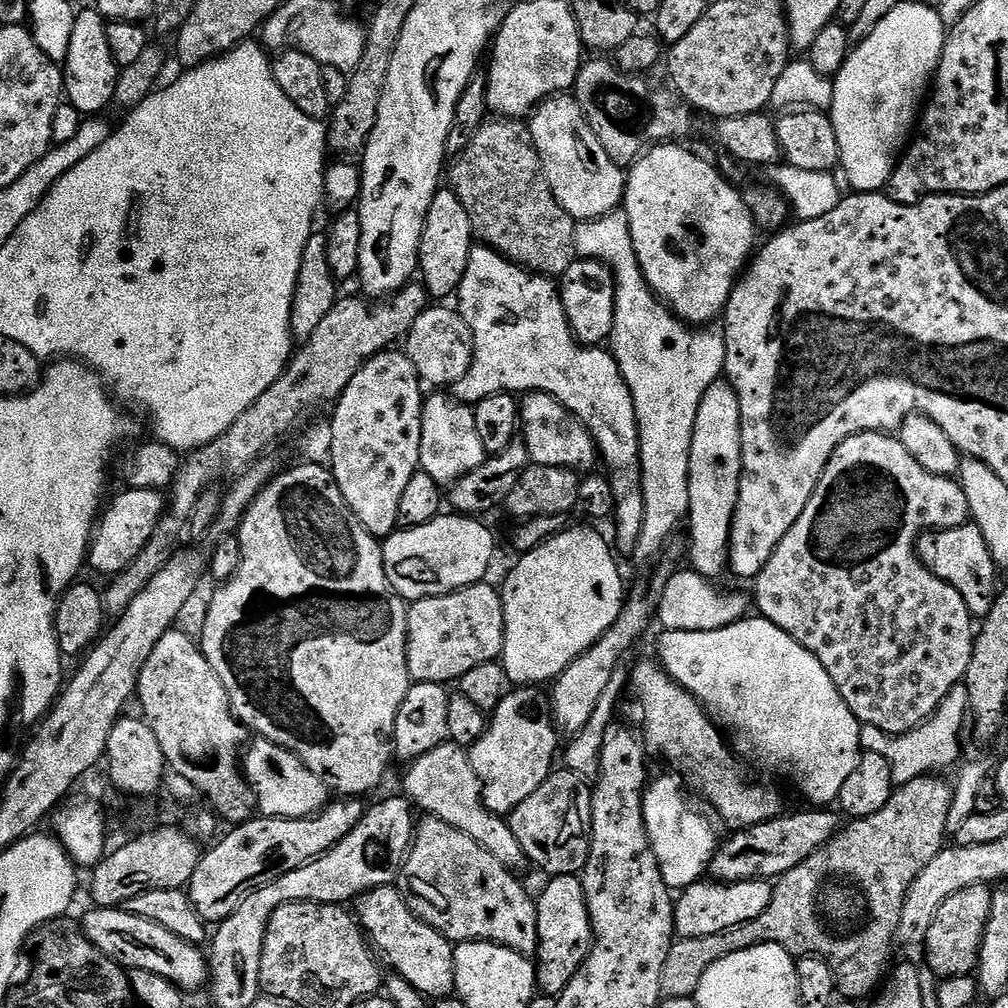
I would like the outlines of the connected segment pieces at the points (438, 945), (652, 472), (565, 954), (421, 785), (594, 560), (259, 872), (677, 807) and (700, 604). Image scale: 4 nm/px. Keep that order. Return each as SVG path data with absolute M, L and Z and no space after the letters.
M399 887L371 888L355 901L354 912L365 937L381 957L384 955L392 963L395 975L429 998L448 998L455 993L453 941L415 916Z
M623 210L612 212L608 216L599 216L596 220L586 220L576 225L576 233L574 234L574 242L576 243L577 257L586 260L601 260L612 272L612 276L616 279L616 301L614 302L614 330L610 337L610 351L612 357L618 362L618 366L622 370L622 374L626 378L626 386L630 386L630 394L634 398L634 410L638 418L638 430L640 431L640 477L642 478L642 494L644 495L644 517L642 518L642 534L638 538L638 546L636 547L635 559L648 560L651 556L656 556L664 548L664 543L672 536L672 531L676 527L685 523L688 515L688 507L690 506L690 482L688 475L690 474L690 446L694 438L694 418L698 418L698 406L702 406L702 396L706 394L706 390L710 390L710 386L716 380L721 379L724 363L726 362L726 346L724 345L723 331L716 330L711 332L708 326L693 326L691 323L685 323L655 292L646 282L644 271L640 269L640 263L636 257L634 250L634 242L630 234L630 226L628 225L628 215Z
M579 875L554 876L535 897L538 914L538 942L534 963L539 991L545 996L559 997L578 974L592 949L592 923L586 906L584 881Z
M445 742L434 746L432 750L422 754L407 765L404 772L403 795L411 800L421 813L437 816L442 822L462 830L474 842L478 842L498 862L502 862L509 870L517 870L526 864L526 857L518 838L514 838L514 830L510 830L507 819L496 815L484 804L482 786L478 782L478 774L474 774L474 766L468 757L468 749L459 744Z
M570 526L534 550L523 553L519 559L502 587L506 637L502 663L509 685L548 686L559 678L570 662L590 650L590 646L594 646L594 642L598 642L598 638L602 638L602 634L606 634L606 630L614 624L624 608L624 580L616 565L618 556L613 545L609 541L607 544L603 534L592 528Z
M340 798L335 802L336 808L325 807L314 816L297 820L255 818L245 824L237 823L233 832L226 833L224 837L221 835L215 841L217 844L201 855L186 885L194 910L198 910L205 922L215 926L255 888L274 882L274 878L282 878L282 874L290 874L290 870L298 870L298 866L309 864L330 851L338 841L346 838L346 834L350 834L350 830L354 830L354 826L358 826L358 822L362 822L366 811L365 801L360 798Z
M671 775L660 776L657 780L655 777L647 785L644 793L644 825L666 886L669 890L683 890L691 884L701 883L708 871L708 863L712 861L712 855L718 847L718 839L716 840L716 828L712 825L713 817L703 816L688 801L689 793L682 787L681 777Z
M695 570L676 572L665 579L663 588L658 592L658 624L661 629L673 632L705 632L706 630L722 630L734 622L745 619L750 612L750 600L739 596L736 592L723 592L715 588L713 581L701 576Z

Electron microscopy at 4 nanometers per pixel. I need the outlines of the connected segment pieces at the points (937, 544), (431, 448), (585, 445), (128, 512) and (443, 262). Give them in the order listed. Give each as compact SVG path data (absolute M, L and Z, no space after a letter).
M969 522L933 531L927 540L928 544L919 545L918 555L930 574L942 578L942 582L954 586L954 590L962 594L962 602L966 602L966 610L970 610L973 618L983 618L990 614L990 606L994 606L998 591L998 569L990 554L990 546L986 546L986 538L982 538L982 530Z
M429 395L424 402L422 414L422 450L420 467L430 474L434 482L451 486L461 480L470 470L478 470L486 458L482 438L478 438L478 425L474 422L474 411L469 405L460 403L455 395Z
M529 392L520 400L519 431L528 446L528 459L532 464L573 470L592 470L598 464L596 443L586 425L550 394Z
M128 488L123 491L113 500L111 497L107 501L94 529L92 546L88 550L87 567L101 572L105 578L117 576L122 570L126 570L126 566L130 566L130 562L134 562L134 558L138 558L138 554L142 554L146 542L150 542L158 522L166 511L164 492L141 488Z
M451 190L437 192L434 202L430 202L430 214L426 214L426 226L422 230L418 269L419 279L427 288L429 297L448 296L451 292L453 295L459 289L473 247L474 237L466 206L458 202L458 198Z

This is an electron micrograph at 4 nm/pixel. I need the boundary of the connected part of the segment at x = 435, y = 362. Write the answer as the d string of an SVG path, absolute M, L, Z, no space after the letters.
M430 306L414 322L406 337L406 355L418 370L421 381L428 384L455 386L472 365L472 331L459 311Z

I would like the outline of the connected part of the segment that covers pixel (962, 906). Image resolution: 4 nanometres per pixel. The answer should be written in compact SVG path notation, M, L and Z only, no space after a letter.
M986 884L966 886L966 890L950 894L950 898L946 898L942 906L938 906L938 914L934 914L934 922L930 922L930 934L922 945L922 951L928 955L927 967L931 968L937 977L967 976L975 973L982 946L982 934L990 916L992 893L993 889Z

